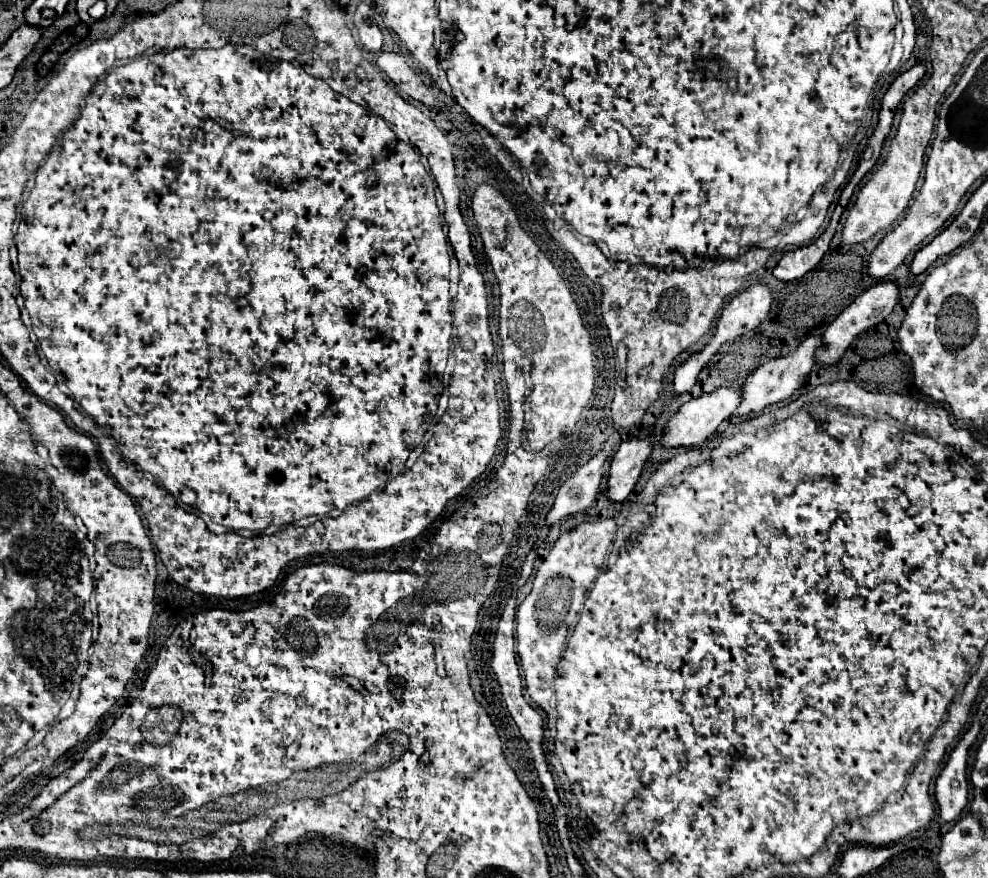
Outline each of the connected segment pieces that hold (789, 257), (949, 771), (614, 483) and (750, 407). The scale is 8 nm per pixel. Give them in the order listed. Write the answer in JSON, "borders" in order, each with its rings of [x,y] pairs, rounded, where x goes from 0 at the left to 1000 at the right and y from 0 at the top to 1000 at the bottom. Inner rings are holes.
{"borders":[[[[884,179],[882,183],[872,181],[869,185],[867,189],[868,192],[862,199],[863,202],[860,203],[857,213],[853,215],[853,220],[851,220],[849,233],[847,233],[843,240],[837,261],[831,265],[831,270],[829,270],[827,274],[821,274],[821,277],[815,279],[815,281],[797,286],[797,288],[790,293],[790,297],[786,300],[786,304],[782,306],[782,313],[784,313],[786,318],[790,318],[790,320],[809,318],[809,315],[813,315],[817,309],[821,309],[821,306],[831,297],[831,293],[833,293],[833,290],[837,288],[837,284],[839,284],[839,277],[841,277],[841,272],[843,272],[843,268],[845,268],[846,260],[855,240],[855,233],[859,231],[859,224],[861,224],[865,211],[870,208],[873,199],[877,199],[884,191],[886,186],[886,179]]],[[[981,833],[977,839],[967,849],[959,871],[954,874],[948,892],[946,892],[946,915],[948,915],[948,935],[961,937],[969,933],[969,928],[979,917],[979,853],[983,844],[979,844]]],[[[659,498],[629,505],[629,509],[618,523],[616,548],[612,557],[616,571],[633,571],[637,566],[657,516],[659,516]]],[[[825,382],[817,384],[803,404],[790,407],[790,409],[780,409],[778,413],[774,413],[768,420],[764,420],[756,429],[756,434],[752,438],[752,457],[748,459],[748,466],[744,466],[742,475],[758,475],[758,470],[768,470],[776,461],[784,461],[784,459],[788,459],[793,454],[799,454],[813,438],[813,434],[819,427],[819,423],[825,418],[823,404],[825,404],[829,393],[831,393],[831,384],[825,384]]]]}

